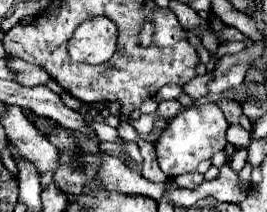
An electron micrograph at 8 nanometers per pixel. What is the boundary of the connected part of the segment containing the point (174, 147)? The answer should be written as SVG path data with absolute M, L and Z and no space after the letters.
M214 102L184 108L182 112L178 112L172 118L170 126L160 134L160 138L158 138L156 146L154 146L160 170L168 178L194 172L202 160L212 158L212 154L220 152L228 144L226 142L226 128L228 128L228 122L226 122L222 110Z

